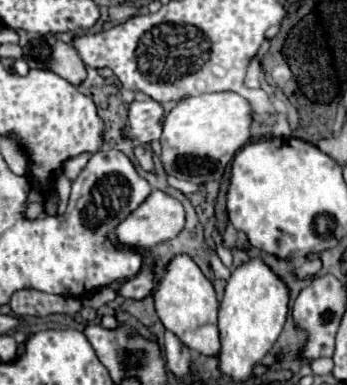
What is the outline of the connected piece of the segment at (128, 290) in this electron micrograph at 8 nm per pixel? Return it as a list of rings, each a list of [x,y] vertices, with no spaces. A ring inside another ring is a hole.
[[[143,266],[143,270],[139,274],[135,274],[135,278],[121,282],[119,294],[125,298],[147,298],[151,294],[151,288],[155,288],[151,268]]]

